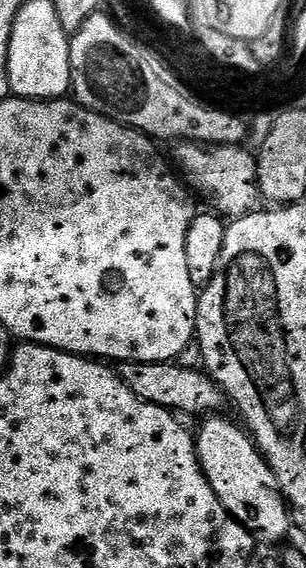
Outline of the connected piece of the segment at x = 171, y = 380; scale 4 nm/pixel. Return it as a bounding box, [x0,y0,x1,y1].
[116,362,224,417]

